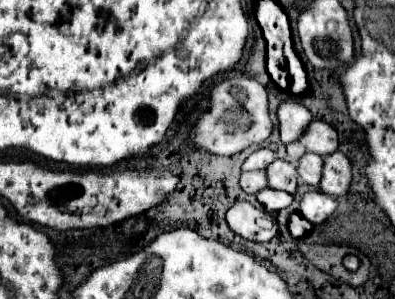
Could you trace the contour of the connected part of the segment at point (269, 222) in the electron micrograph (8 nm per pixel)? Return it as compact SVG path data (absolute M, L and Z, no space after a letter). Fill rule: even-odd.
M248 202L234 204L226 212L226 222L230 230L254 242L268 242L278 234L276 216L266 210L258 210Z

